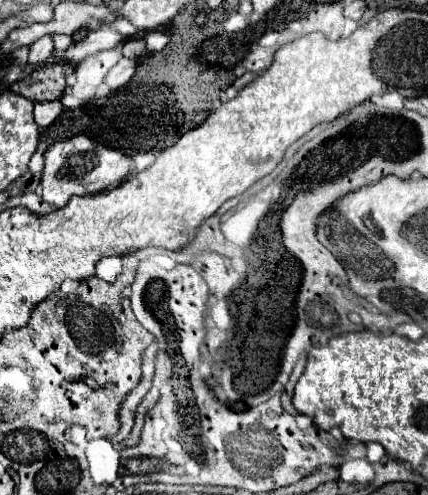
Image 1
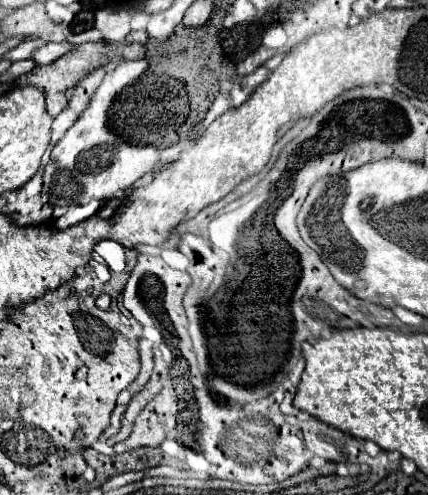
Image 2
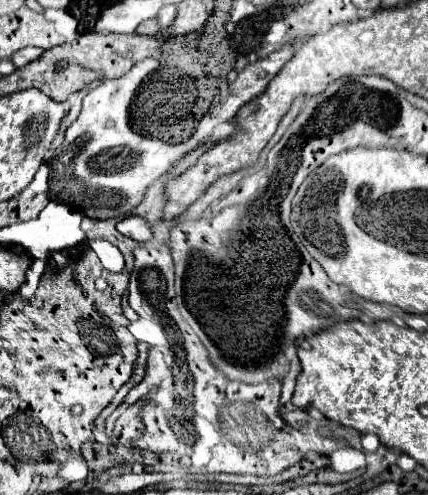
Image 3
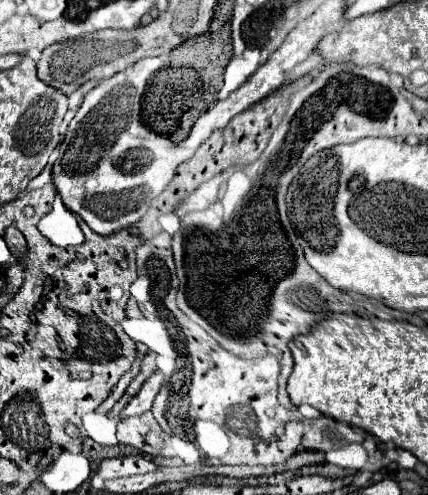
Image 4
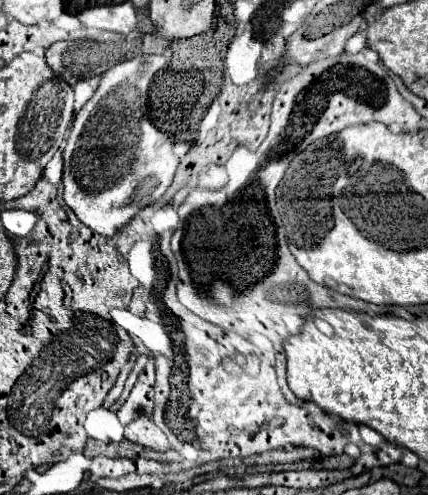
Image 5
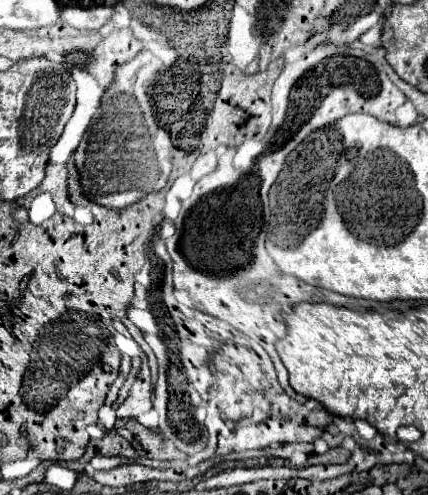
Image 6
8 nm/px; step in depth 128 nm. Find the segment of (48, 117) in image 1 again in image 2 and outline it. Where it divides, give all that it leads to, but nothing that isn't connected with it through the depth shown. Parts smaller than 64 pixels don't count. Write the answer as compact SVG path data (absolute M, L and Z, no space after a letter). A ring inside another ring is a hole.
M106 42L80 44L70 54L58 58L54 64L36 66L30 74L20 78L20 84L22 86L38 86L38 88L42 88L44 94L46 94L46 111L50 116L58 116L64 110L64 106L66 106L66 96L64 96L66 90L70 86L74 86L78 80L82 80L94 68L106 64L112 54L118 54L124 60L136 60L136 58L144 58L144 46L142 44L106 44Z

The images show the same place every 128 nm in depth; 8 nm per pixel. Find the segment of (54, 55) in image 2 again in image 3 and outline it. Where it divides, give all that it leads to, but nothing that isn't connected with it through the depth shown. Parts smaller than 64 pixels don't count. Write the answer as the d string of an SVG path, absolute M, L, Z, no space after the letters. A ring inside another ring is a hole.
M24 48L24 50L18 50L14 56L12 56L12 62L14 62L14 66L16 68L22 68L22 66L26 66L26 64L30 64L32 60L36 60L36 58L40 58L44 54L44 50L42 48Z

